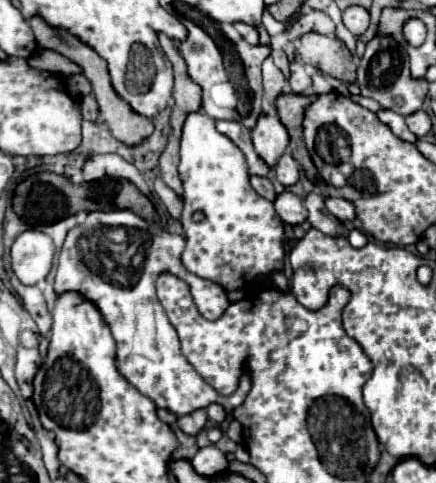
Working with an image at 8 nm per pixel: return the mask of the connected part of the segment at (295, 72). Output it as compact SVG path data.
M292 61L290 63L290 73L292 73L290 75L290 87L292 87L294 93L304 93L306 89L312 87L312 79L306 73L302 61Z

